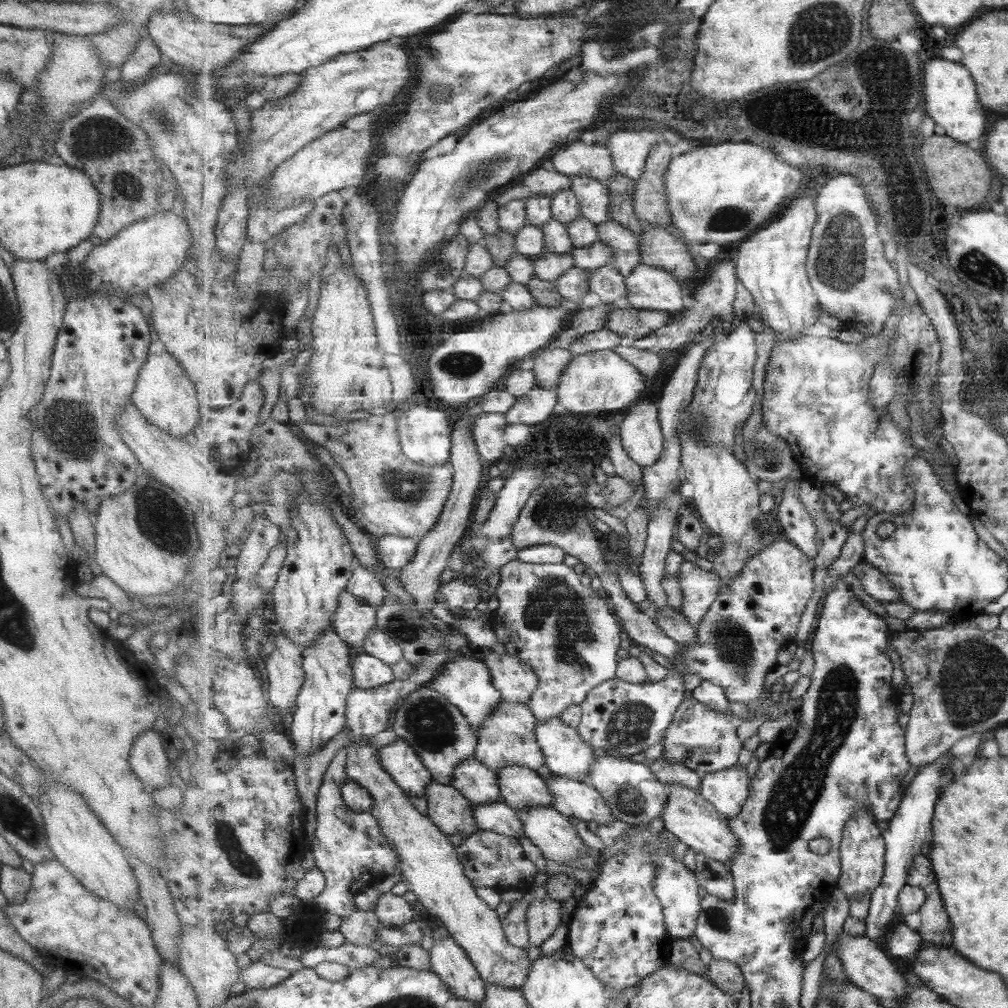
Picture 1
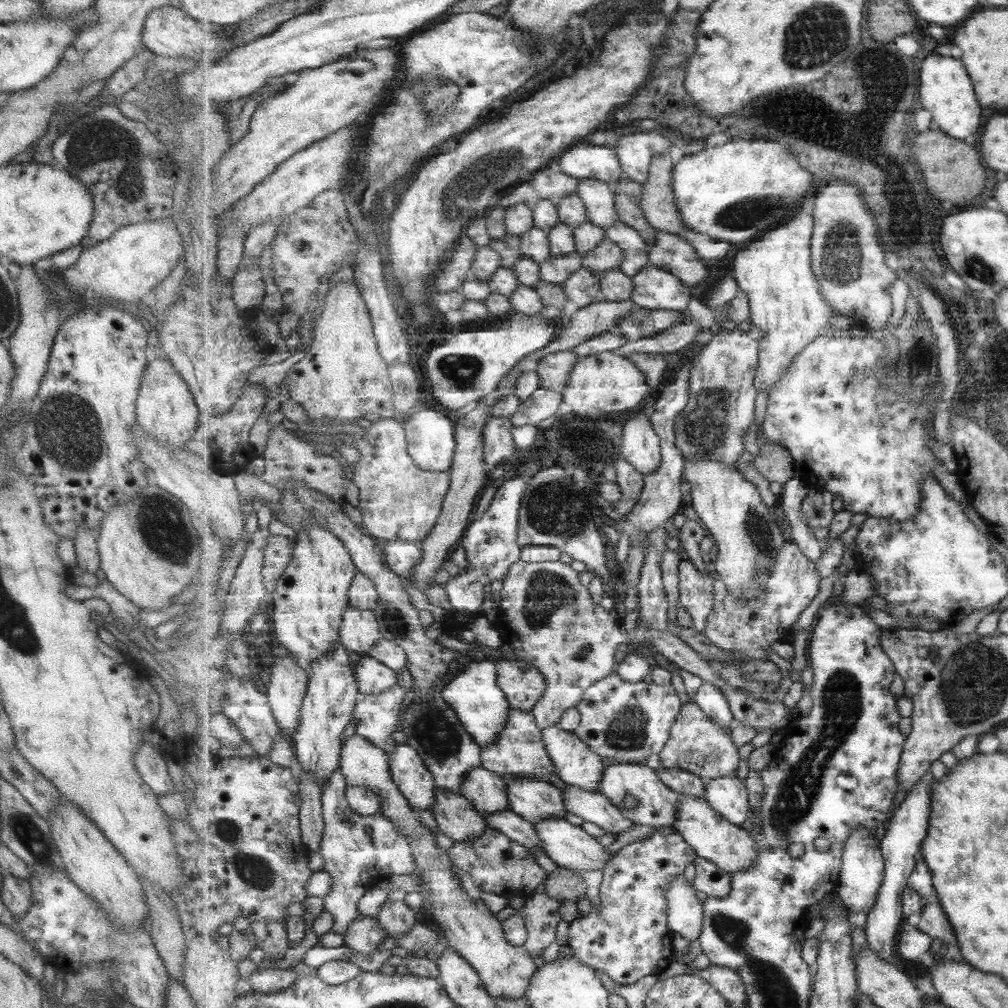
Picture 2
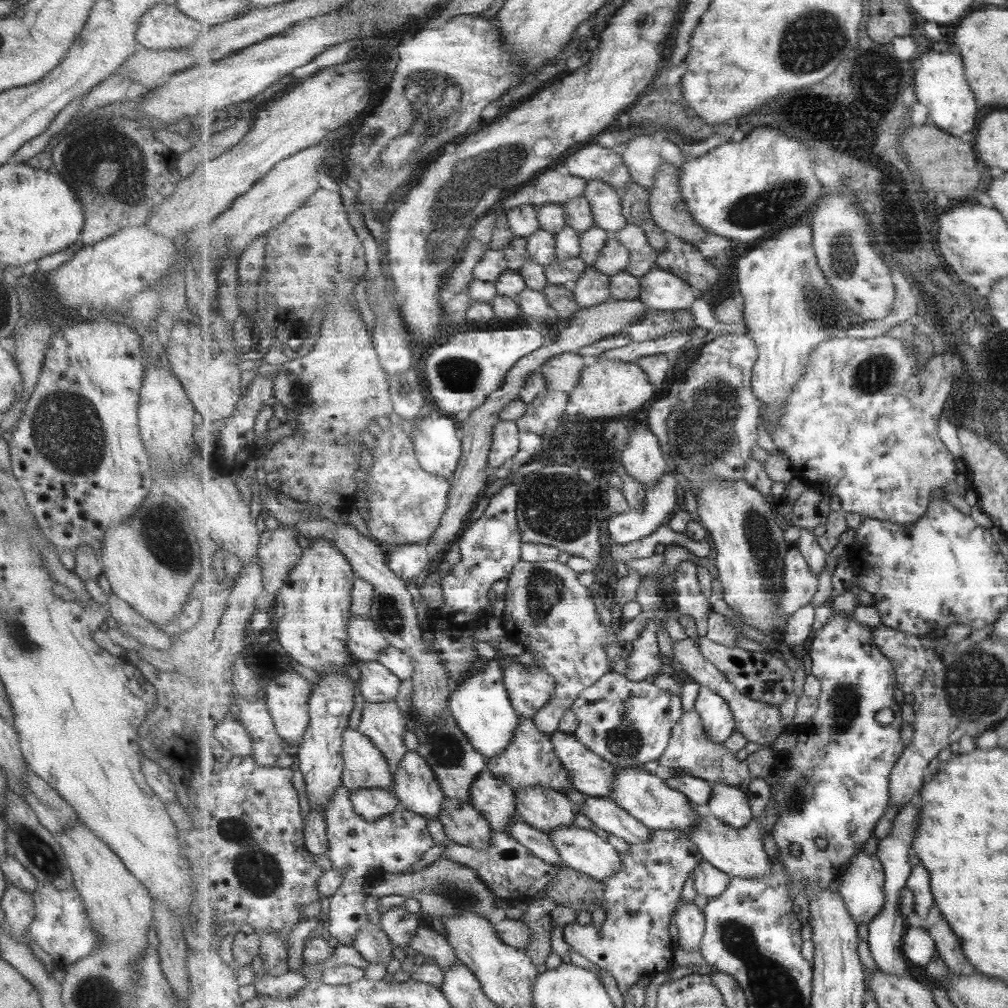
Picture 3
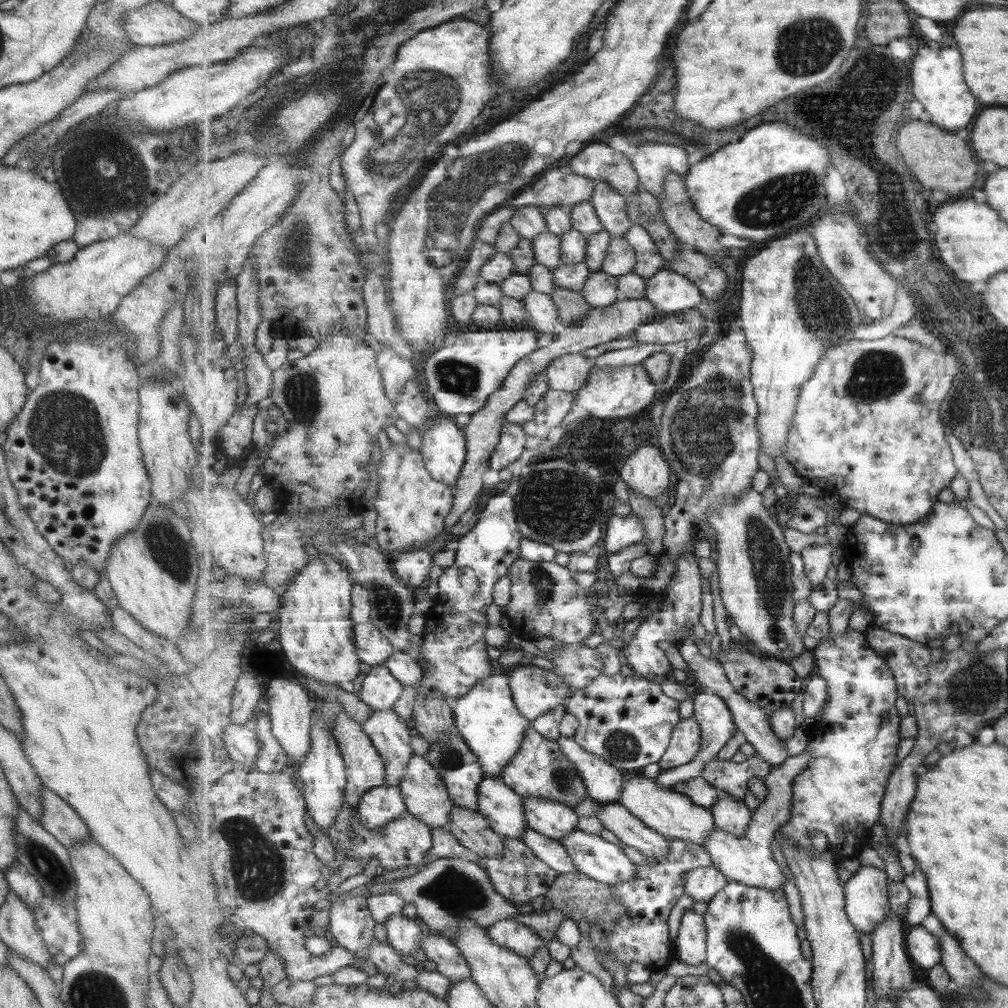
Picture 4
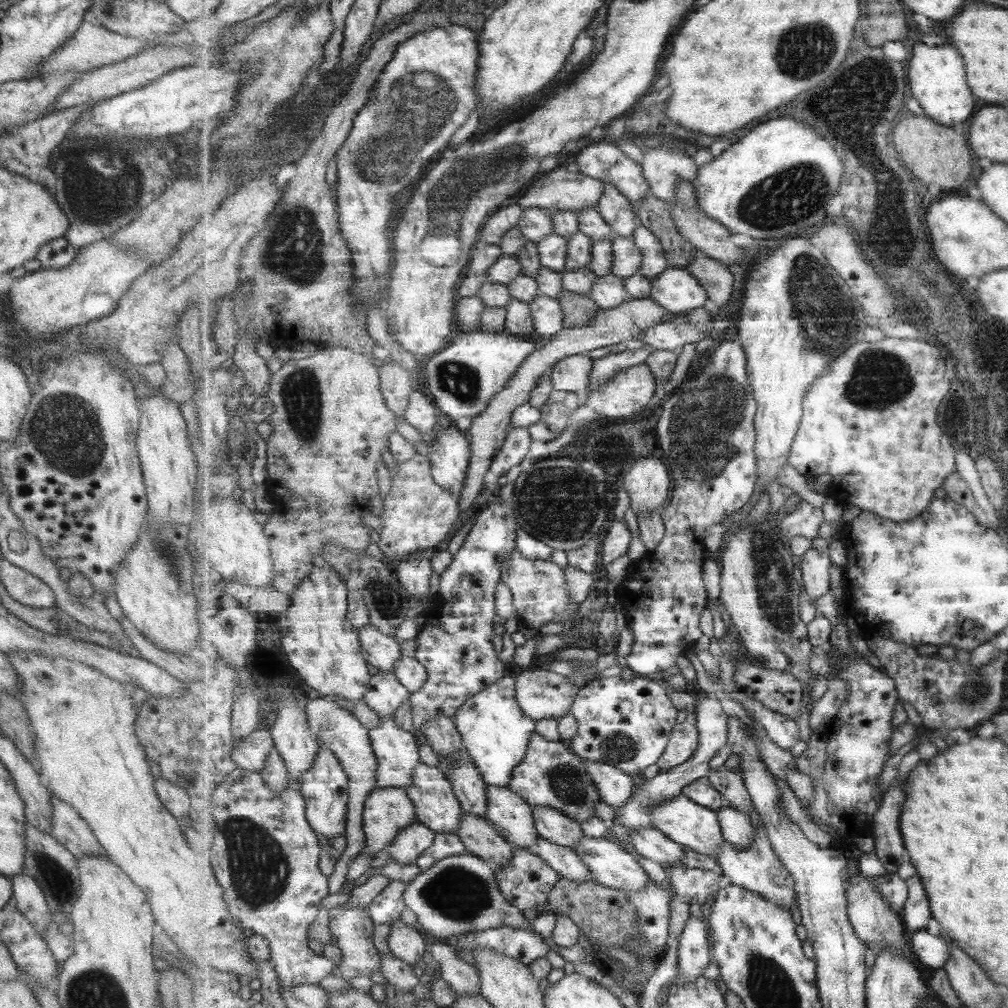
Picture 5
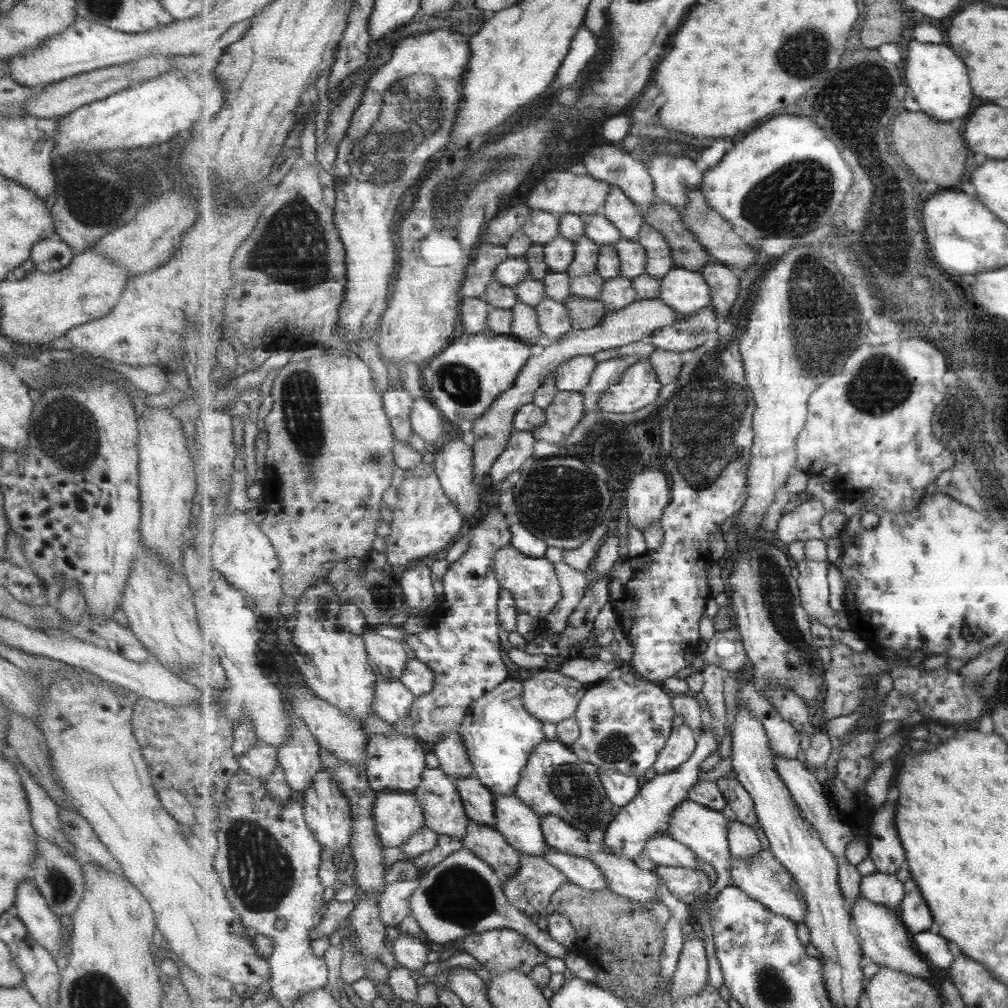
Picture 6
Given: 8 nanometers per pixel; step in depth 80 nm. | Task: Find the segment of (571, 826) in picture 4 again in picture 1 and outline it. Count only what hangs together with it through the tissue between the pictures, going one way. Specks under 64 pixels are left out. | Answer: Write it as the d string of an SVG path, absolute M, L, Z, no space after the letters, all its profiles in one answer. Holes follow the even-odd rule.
M508 766L498 773L502 800L518 813L538 806L554 806L554 794L536 770Z

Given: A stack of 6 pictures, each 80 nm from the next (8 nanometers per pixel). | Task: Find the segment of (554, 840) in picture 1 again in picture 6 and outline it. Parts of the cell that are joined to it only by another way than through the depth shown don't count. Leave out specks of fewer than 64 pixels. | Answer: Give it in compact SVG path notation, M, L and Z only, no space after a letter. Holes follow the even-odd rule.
M604 843L592 846L590 858L605 871L610 880L609 889L616 894L644 906L652 900L660 899L660 878L657 872L638 868L626 856L611 854Z

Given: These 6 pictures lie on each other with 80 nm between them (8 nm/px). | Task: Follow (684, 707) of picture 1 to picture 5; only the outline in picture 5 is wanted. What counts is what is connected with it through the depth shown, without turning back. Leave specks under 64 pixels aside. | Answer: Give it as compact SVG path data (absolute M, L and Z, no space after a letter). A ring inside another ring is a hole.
M691 719L677 723L673 729L669 747L658 762L660 772L668 771L687 762L700 747L700 732ZM727 766L713 770L709 776L713 786L724 796L725 801L739 812L751 812L755 807L745 784L744 772L740 767L733 771Z

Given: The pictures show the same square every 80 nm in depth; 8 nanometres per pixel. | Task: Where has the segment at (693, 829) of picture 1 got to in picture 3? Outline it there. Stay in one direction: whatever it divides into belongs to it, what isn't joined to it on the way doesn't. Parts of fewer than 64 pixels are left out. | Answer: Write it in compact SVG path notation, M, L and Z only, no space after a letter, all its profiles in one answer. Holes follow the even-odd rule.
M773 790L771 799L764 808L764 813L760 819L753 819L745 828L735 828L725 824L706 809L698 807L698 826L689 832L693 842L701 849L704 860L710 862L719 870L726 872L730 877L737 879L765 878L774 871L774 864L771 857L765 852L765 834L772 835L774 826L780 818L774 811Z

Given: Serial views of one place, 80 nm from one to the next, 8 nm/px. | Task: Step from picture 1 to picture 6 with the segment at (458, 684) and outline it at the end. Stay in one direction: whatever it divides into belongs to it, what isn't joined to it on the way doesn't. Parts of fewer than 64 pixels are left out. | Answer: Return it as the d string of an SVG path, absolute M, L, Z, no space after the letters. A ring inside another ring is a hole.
M509 678L497 689L476 700L468 716L458 728L459 735L474 764L475 776L496 794L516 794L522 772L535 753L535 748L547 741L544 723L524 703L523 683Z

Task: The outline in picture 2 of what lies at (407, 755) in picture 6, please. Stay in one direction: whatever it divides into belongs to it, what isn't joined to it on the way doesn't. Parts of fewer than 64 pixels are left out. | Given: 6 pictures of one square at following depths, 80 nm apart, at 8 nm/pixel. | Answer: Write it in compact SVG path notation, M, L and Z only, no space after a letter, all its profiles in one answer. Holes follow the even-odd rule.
M395 686L381 694L361 694L357 703L354 719L357 719L357 735L363 736L378 748L384 749L390 756L397 751L395 732L402 730L401 712L405 712L406 689Z

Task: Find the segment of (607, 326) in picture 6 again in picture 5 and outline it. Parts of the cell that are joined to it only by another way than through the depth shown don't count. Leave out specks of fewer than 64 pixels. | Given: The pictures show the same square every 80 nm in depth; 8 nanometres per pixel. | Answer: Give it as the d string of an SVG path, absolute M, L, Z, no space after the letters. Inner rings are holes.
M653 298L630 299L621 303L617 308L600 310L589 326L565 328L557 333L549 343L528 356L521 368L513 375L505 390L496 394L487 410L472 420L472 426L469 429L472 457L466 485L461 494L460 510L464 511L471 508L471 504L479 498L481 490L485 488L485 475L490 471L493 461L501 452L506 438L514 428L512 426L513 413L522 404L530 402L533 391L538 387L538 383L545 376L545 373L552 371L557 363L568 356L588 354L599 348L642 338L647 329L663 324L666 320L672 320L672 317L671 312L663 308Z

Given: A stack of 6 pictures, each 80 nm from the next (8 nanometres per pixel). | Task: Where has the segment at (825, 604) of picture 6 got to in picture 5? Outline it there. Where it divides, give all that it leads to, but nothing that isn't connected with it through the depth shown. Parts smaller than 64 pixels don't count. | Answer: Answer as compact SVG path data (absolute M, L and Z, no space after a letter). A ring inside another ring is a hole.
M806 548L802 556L800 570L802 571L804 590L813 603L831 590L831 570L833 562L829 558L827 549L819 553L811 548Z

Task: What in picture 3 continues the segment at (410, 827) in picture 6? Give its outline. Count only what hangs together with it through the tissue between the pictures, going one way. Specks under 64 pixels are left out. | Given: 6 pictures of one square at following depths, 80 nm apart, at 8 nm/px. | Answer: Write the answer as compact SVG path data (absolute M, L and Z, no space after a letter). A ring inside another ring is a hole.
M382 788L351 791L351 800L357 814L367 822L375 822L385 815L393 815L402 805L395 791Z

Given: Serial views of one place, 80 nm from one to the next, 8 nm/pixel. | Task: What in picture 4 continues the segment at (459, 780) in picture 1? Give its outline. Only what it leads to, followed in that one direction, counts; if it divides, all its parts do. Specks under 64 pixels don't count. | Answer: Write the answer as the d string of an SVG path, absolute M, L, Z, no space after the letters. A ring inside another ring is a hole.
M485 777L480 784L480 810L502 837L521 839L530 829L523 797L503 780Z

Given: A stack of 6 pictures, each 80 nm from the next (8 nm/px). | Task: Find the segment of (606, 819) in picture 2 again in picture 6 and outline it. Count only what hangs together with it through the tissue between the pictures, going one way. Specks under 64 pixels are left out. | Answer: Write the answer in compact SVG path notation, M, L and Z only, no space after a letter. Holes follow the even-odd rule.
M671 834L650 838L646 850L650 860L659 866L699 868L700 858L686 844L675 840Z

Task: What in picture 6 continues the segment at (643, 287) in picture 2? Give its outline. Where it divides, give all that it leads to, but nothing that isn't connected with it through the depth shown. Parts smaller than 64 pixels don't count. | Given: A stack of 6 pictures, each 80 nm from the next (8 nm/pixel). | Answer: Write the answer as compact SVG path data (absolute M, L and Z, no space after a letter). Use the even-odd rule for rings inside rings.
M675 267L661 282L659 297L682 317L697 314L712 304L711 286L700 272Z

